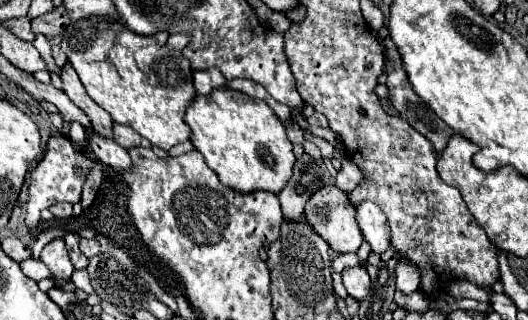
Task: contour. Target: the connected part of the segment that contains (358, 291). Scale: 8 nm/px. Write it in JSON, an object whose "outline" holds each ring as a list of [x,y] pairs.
{"outline":[[[361,266],[347,268],[347,270],[343,270],[341,276],[343,276],[343,284],[351,298],[355,298],[359,302],[363,298],[367,298],[369,290],[371,290],[371,282],[369,282],[369,274],[365,268],[361,268]]]}

